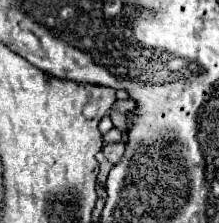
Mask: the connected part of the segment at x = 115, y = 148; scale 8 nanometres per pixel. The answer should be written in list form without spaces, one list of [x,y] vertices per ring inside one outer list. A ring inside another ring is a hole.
[[[106,143],[104,149],[102,149],[102,153],[106,155],[108,161],[118,163],[122,159],[122,155],[124,155],[124,143]]]

